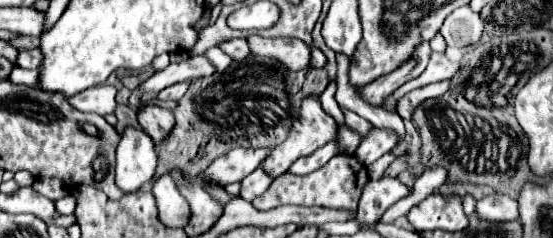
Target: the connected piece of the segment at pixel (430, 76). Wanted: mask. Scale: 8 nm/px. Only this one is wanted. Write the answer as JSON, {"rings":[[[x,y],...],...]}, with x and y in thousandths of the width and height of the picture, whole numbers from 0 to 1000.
{"rings":[[[783,218],[779,244],[776,244],[776,269],[772,269],[772,286],[769,286],[769,303],[765,303],[761,319],[740,336],[740,345],[732,345],[718,387],[711,387],[711,403],[703,403],[703,420],[696,420],[696,437],[689,437],[689,454],[711,462],[714,437],[718,437],[718,420],[729,412],[736,387],[743,387],[743,378],[750,378],[750,370],[761,370],[761,361],[769,361],[769,353],[779,353],[779,345],[808,336],[808,328],[816,328],[826,294],[830,294],[830,269],[808,252],[805,227]]]}

